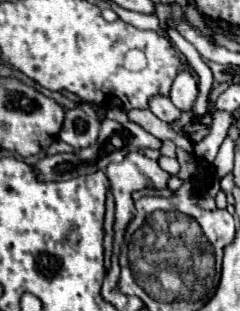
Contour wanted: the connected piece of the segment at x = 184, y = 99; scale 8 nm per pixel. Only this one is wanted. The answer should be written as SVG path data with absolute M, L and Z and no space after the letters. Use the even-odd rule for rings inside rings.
M184 62L178 70L178 76L172 84L170 90L170 100L172 104L182 110L182 112L192 112L194 102L198 98L198 80L196 76L190 72L190 64Z

